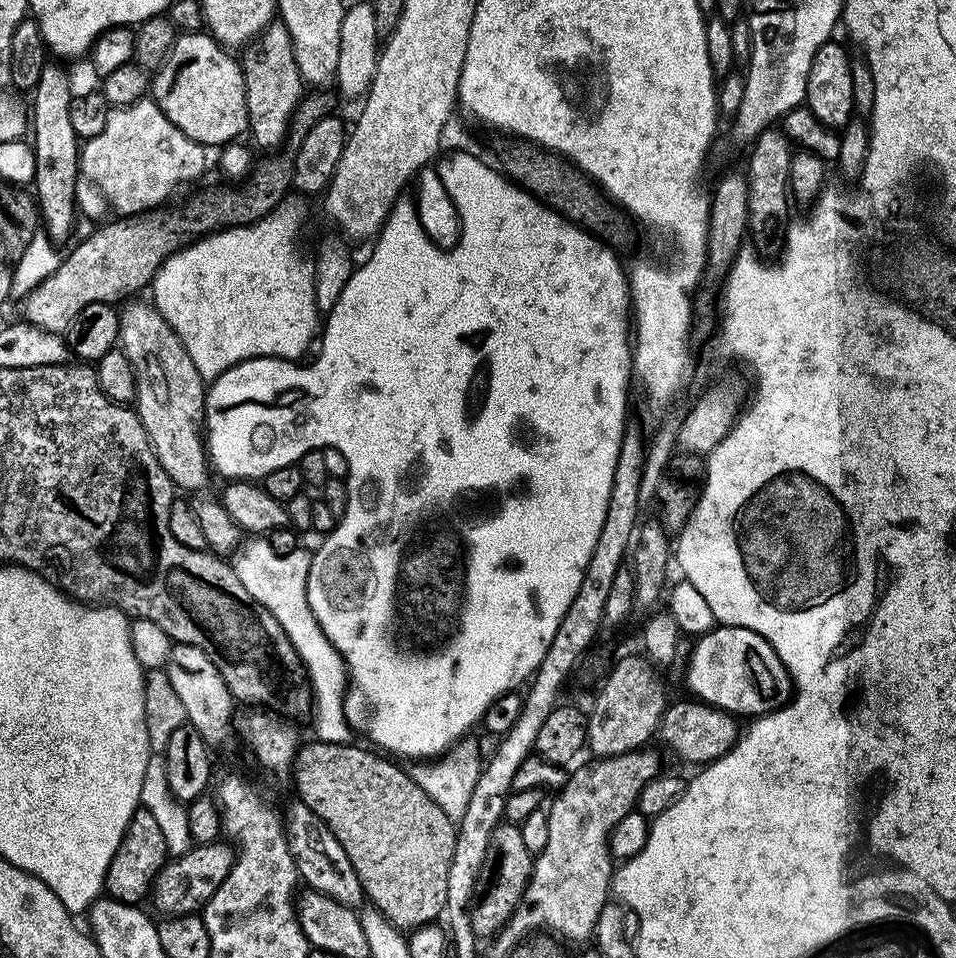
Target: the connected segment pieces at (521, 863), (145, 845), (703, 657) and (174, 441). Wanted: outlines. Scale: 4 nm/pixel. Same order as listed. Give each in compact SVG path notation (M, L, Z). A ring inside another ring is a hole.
M501 822L492 832L496 840L489 838L488 853L484 866L480 871L479 892L472 904L472 926L477 937L495 937L496 933L507 924L508 919L516 911L524 899L524 891L531 878L534 854L526 850L526 842L522 842L522 834L515 824Z
M137 807L136 813L128 823L124 831L122 842L114 854L114 858L108 867L108 873L104 879L104 892L109 897L123 904L139 905L140 900L147 901L156 883L156 875L163 870L168 863L170 853L166 846L166 838L162 838L162 830L158 826L158 818L149 812L147 808Z
M716 626L695 642L688 660L688 688L703 703L740 718L755 718L783 708L792 699L792 675L762 634L745 628Z
M136 304L129 312L119 313L118 348L129 360L129 366L135 376L134 411L142 422L152 449L156 451L162 470L166 470L166 474L172 479L177 489L203 489L205 487L203 484L208 480L208 468L210 472L210 460L206 455L205 445L202 443L201 421L204 419L205 377L201 376L194 366L190 354L186 354L176 331L168 325L160 311L154 306L148 305L147 308L144 304Z

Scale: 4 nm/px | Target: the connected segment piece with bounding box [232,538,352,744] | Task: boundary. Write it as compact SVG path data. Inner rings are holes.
M252 538L241 547L232 565L242 586L260 605L264 605L286 630L295 652L299 654L308 673L313 692L313 716L315 737L331 744L351 741L352 730L345 717L344 693L347 691L347 668L336 647L326 638L309 608L307 585L312 552L299 546L290 554L278 555L266 538Z

